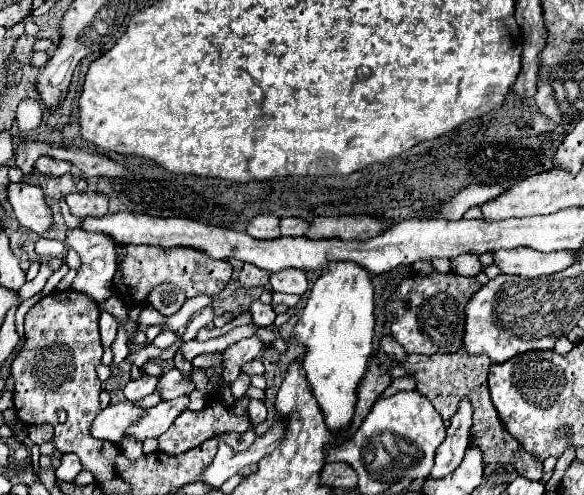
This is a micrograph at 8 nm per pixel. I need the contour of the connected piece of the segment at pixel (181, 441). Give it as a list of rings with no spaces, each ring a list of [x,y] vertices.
[[[210,401],[200,411],[184,411],[176,417],[170,429],[158,437],[160,451],[168,455],[184,453],[198,447],[206,439],[222,433],[244,433],[248,429],[248,417],[236,417],[220,401]]]

